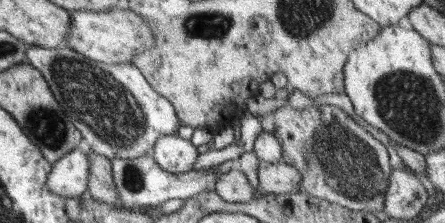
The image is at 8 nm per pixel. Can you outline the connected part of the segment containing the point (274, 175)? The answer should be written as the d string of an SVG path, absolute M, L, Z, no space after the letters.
M256 159L254 166L258 167L259 187L263 193L280 194L299 191L303 179L301 173L292 165L284 161L268 163Z

